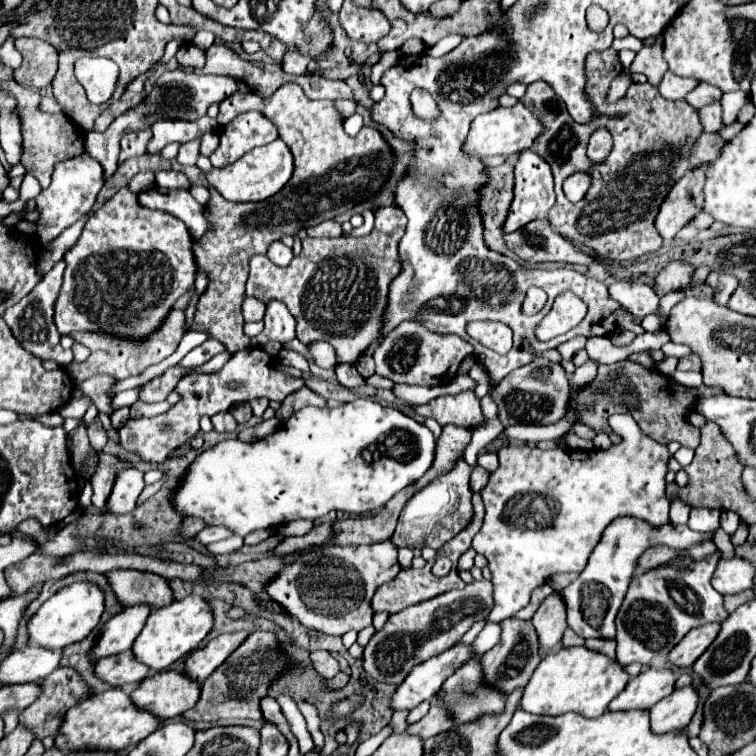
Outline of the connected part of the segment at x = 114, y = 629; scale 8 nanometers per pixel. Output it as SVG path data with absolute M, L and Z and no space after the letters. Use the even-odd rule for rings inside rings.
M135 605L135 607L129 607L121 613L117 613L115 617L111 617L101 627L97 643L95 643L93 651L89 651L89 659L93 659L93 663L95 663L97 659L105 659L109 655L119 655L121 651L129 651L133 641L141 633L149 613L151 613L149 607Z

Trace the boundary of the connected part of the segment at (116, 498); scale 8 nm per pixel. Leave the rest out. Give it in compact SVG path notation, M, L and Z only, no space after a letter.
M125 469L121 473L117 473L107 503L109 513L121 515L121 513L131 513L135 509L135 501L141 495L145 483L143 483L143 473L137 469Z

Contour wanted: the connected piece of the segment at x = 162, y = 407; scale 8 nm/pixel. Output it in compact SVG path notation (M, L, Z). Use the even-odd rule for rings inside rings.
M136 401L130 406L130 418L138 419L141 417L154 417L167 412L170 408L171 405L167 401L152 404Z

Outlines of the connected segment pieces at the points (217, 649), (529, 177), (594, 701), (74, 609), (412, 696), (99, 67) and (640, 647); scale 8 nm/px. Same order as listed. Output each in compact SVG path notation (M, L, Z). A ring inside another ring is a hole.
M237 631L211 639L207 645L187 655L183 673L189 675L189 679L193 681L203 683L207 675L211 675L247 639L247 635L249 631Z
M523 151L515 163L515 187L513 187L513 201L507 213L507 219L503 223L503 231L511 233L521 227L525 227L533 219L547 217L547 211L555 203L555 191L553 191L553 175L549 171L549 165L533 151Z
M569 647L559 653L547 655L533 671L527 687L523 689L521 707L535 715L563 715L579 713L583 717L599 717L607 711L607 705L627 685L629 675L623 667L601 653L585 647Z
M73 583L61 589L51 599L47 599L39 607L39 611L29 619L27 623L29 645L39 645L49 651L61 651L63 647L85 639L97 627L103 607L105 607L103 591L93 583Z
M455 645L445 653L431 657L429 661L413 667L413 671L405 677L405 681L391 695L391 709L411 711L421 701L431 699L441 683L453 675L453 671L469 659L469 645Z
M79 59L75 63L75 75L87 91L91 103L103 103L111 97L115 89L115 81L119 75L117 65L111 59Z
M721 553L693 561L691 567L657 567L643 575L635 575L629 585L627 597L617 613L617 661L629 665L633 661L641 665L651 665L667 653L695 627L707 623L721 623L729 617L723 609L723 595L711 585L713 571L717 567Z

